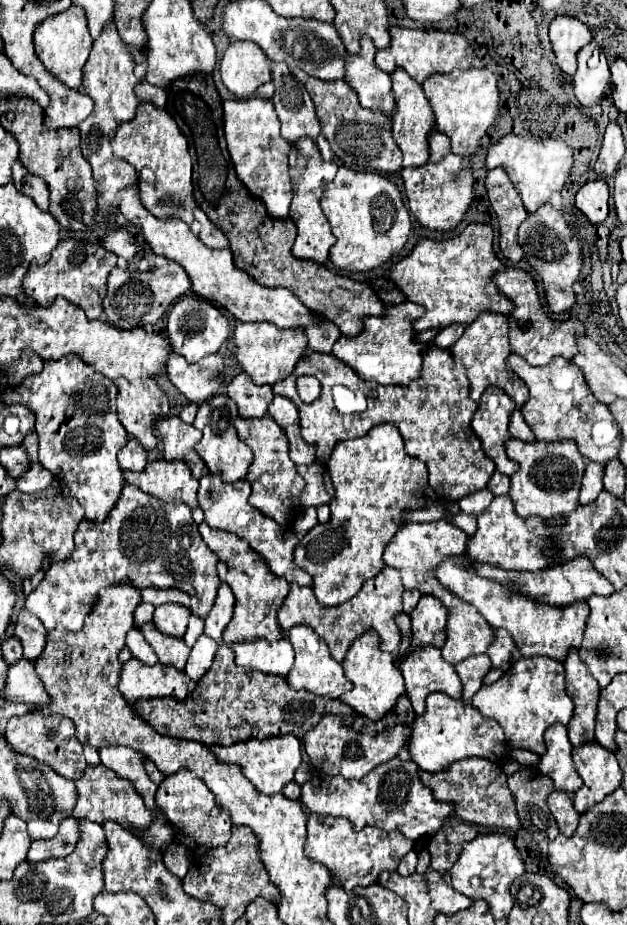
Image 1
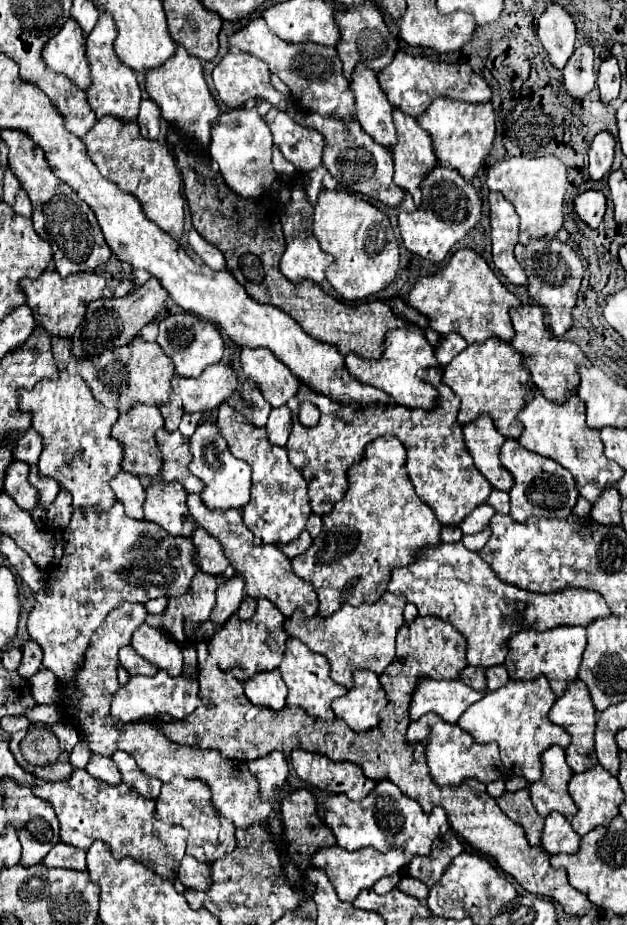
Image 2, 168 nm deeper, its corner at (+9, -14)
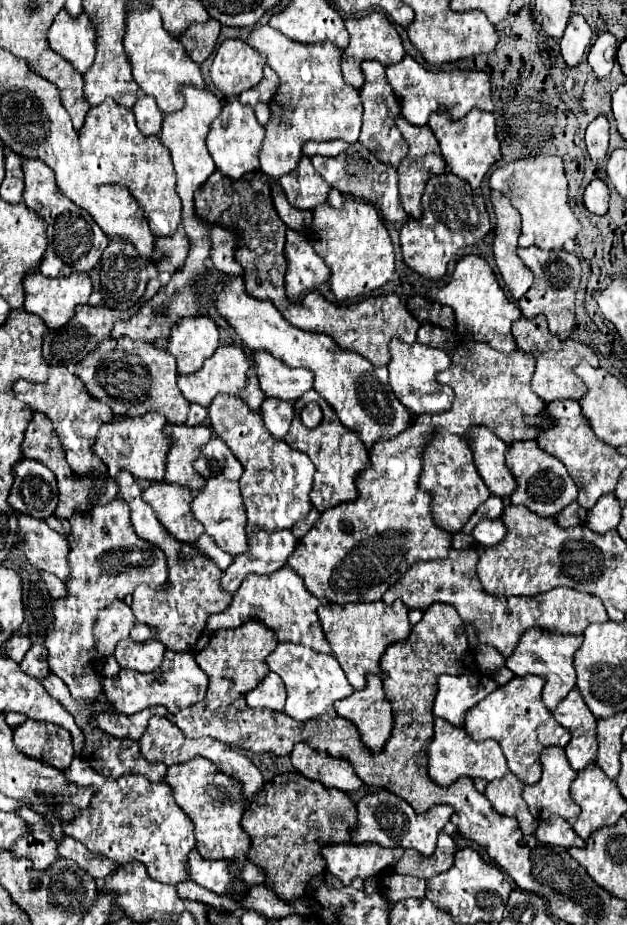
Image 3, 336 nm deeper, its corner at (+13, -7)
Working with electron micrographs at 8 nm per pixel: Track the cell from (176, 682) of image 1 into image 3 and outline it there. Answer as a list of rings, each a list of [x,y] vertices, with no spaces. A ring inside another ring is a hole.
[[[167,650],[157,671],[141,673],[141,671],[121,669],[121,673],[115,679],[103,679],[103,691],[105,697],[115,705],[115,711],[123,715],[133,715],[151,705],[163,705],[169,713],[177,713],[189,705],[203,701],[207,683],[209,677],[197,665],[193,652],[177,653]]]

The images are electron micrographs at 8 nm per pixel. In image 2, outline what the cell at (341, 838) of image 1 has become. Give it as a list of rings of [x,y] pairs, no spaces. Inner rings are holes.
[[[331,846],[331,848],[323,848],[319,850],[311,864],[315,868],[323,868],[329,882],[333,884],[335,892],[339,894],[339,898],[343,902],[353,902],[355,896],[363,890],[363,888],[373,888],[373,884],[383,878],[383,876],[389,876],[389,874],[397,874],[399,870],[405,868],[407,864],[407,858],[405,858],[405,852],[403,850],[389,850],[389,852],[379,852],[375,848],[361,848],[361,850],[355,850],[355,852],[347,852],[345,848],[339,848],[339,846]]]

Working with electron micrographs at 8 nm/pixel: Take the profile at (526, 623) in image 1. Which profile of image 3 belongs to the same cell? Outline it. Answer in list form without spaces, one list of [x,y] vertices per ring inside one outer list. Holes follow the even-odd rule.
[[[529,629],[523,633],[517,649],[511,657],[507,657],[507,667],[517,675],[541,675],[545,677],[545,689],[543,689],[543,703],[547,709],[553,709],[571,689],[575,689],[575,669],[573,669],[573,655],[581,645],[581,635],[563,635],[563,633],[551,633],[543,629]]]

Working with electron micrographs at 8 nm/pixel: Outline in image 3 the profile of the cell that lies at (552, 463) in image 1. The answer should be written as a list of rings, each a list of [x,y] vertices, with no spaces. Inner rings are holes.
[[[533,439],[511,443],[509,449],[507,449],[507,455],[505,455],[505,461],[507,461],[507,467],[511,469],[511,473],[517,481],[517,489],[511,493],[511,503],[513,505],[525,505],[541,517],[555,517],[569,503],[573,503],[577,499],[577,485],[569,477],[565,465],[557,457],[551,457],[549,453],[543,453],[535,445]]]

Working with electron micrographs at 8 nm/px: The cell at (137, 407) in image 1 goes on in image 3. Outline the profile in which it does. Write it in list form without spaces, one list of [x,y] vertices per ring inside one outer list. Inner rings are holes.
[[[145,413],[141,417],[115,417],[113,421],[105,423],[99,429],[99,437],[95,443],[95,453],[111,471],[129,471],[135,479],[151,479],[161,481],[163,479],[163,461],[169,449],[171,439],[165,437],[161,431],[167,419],[159,413]]]

